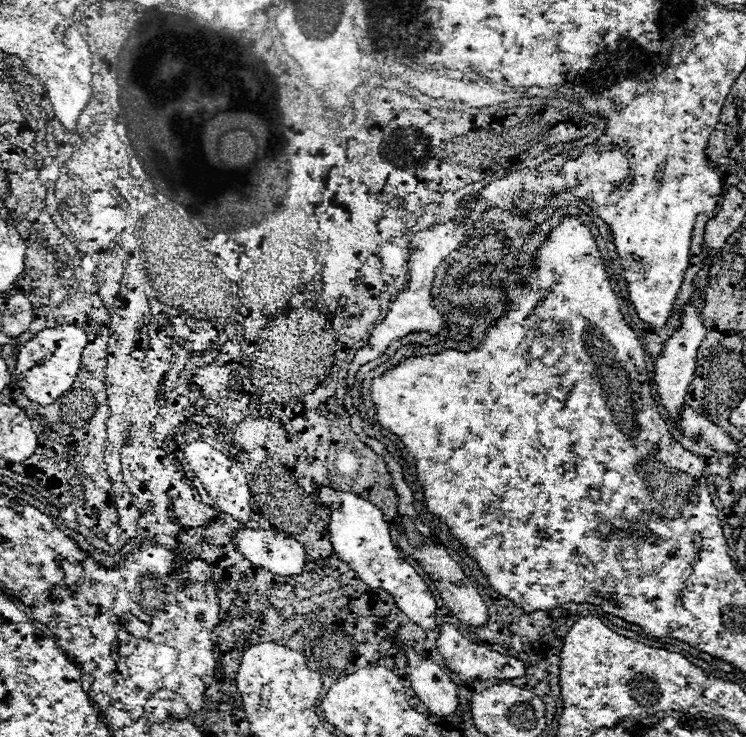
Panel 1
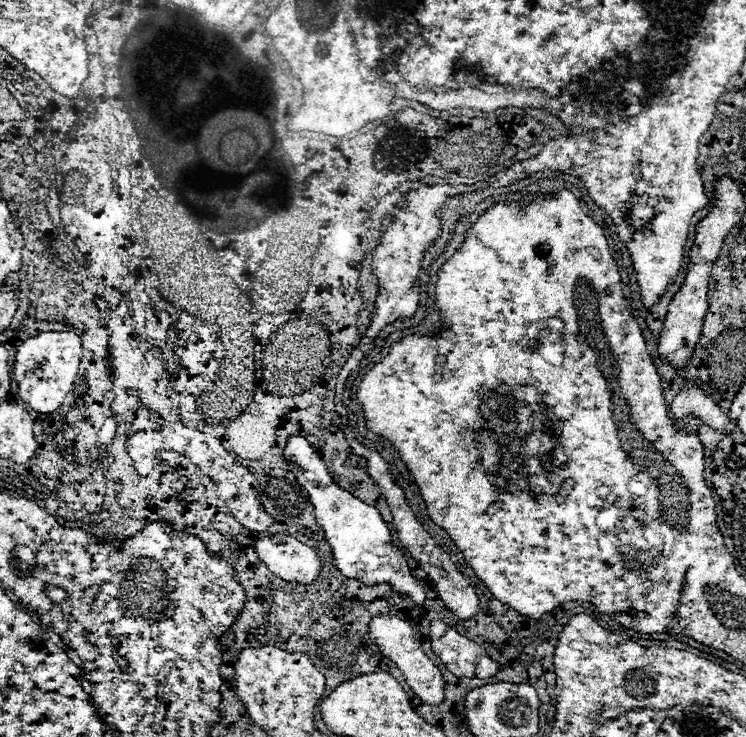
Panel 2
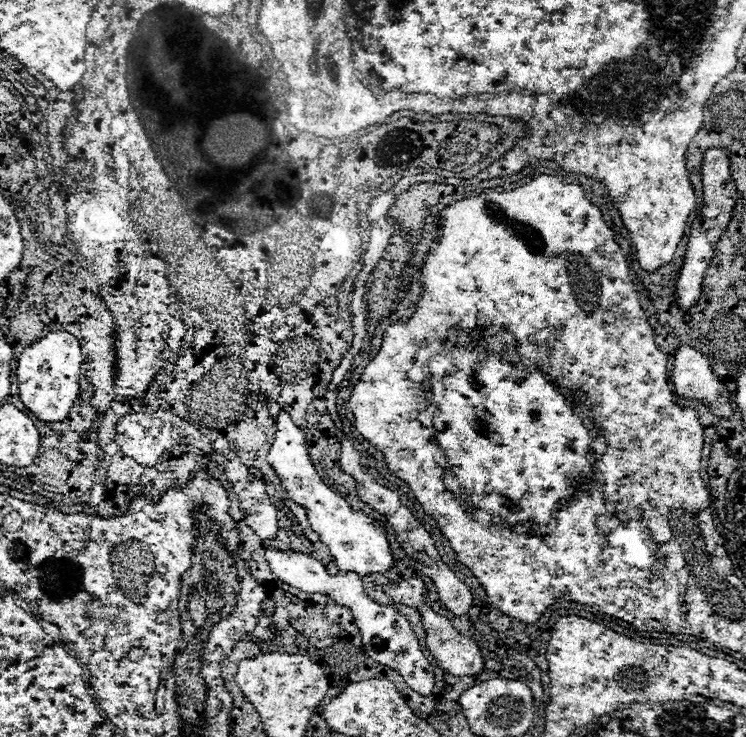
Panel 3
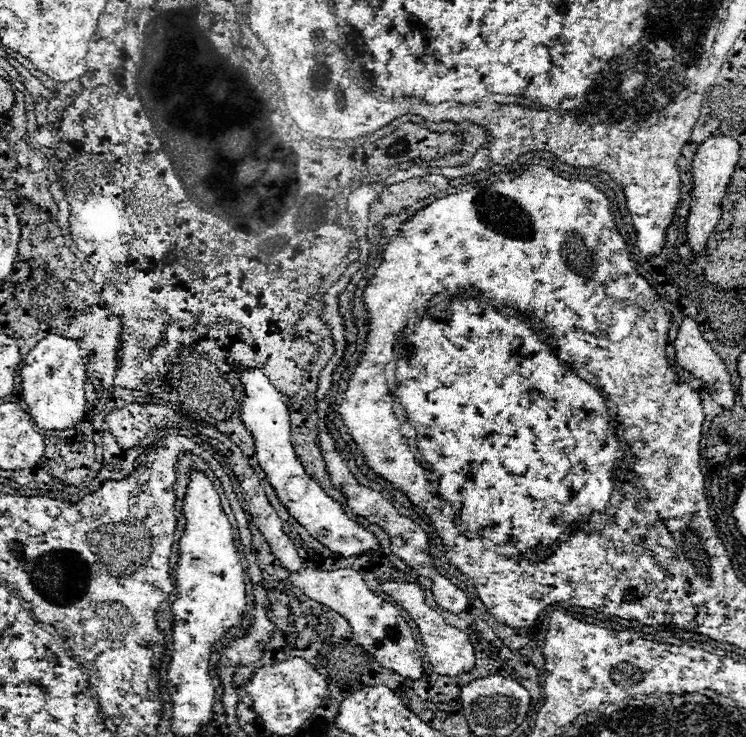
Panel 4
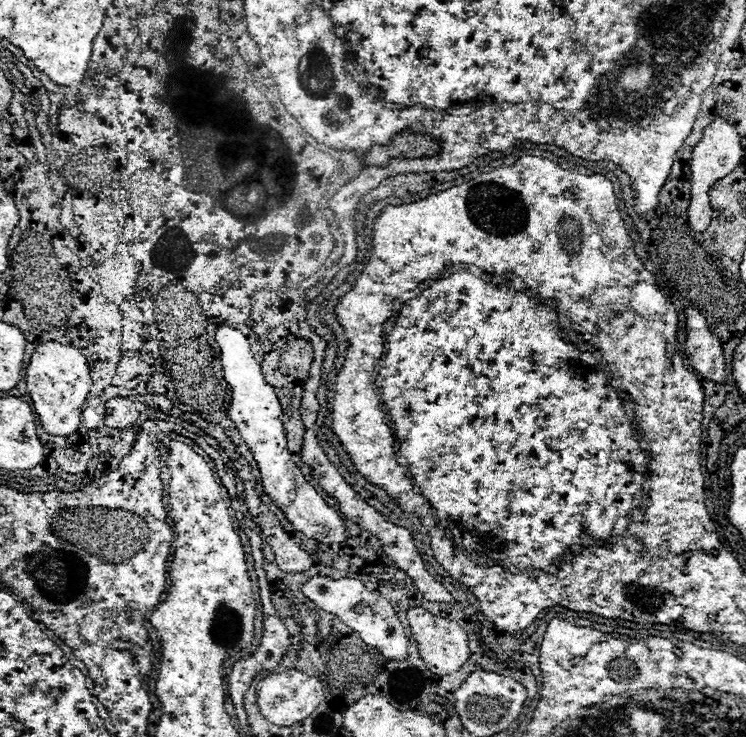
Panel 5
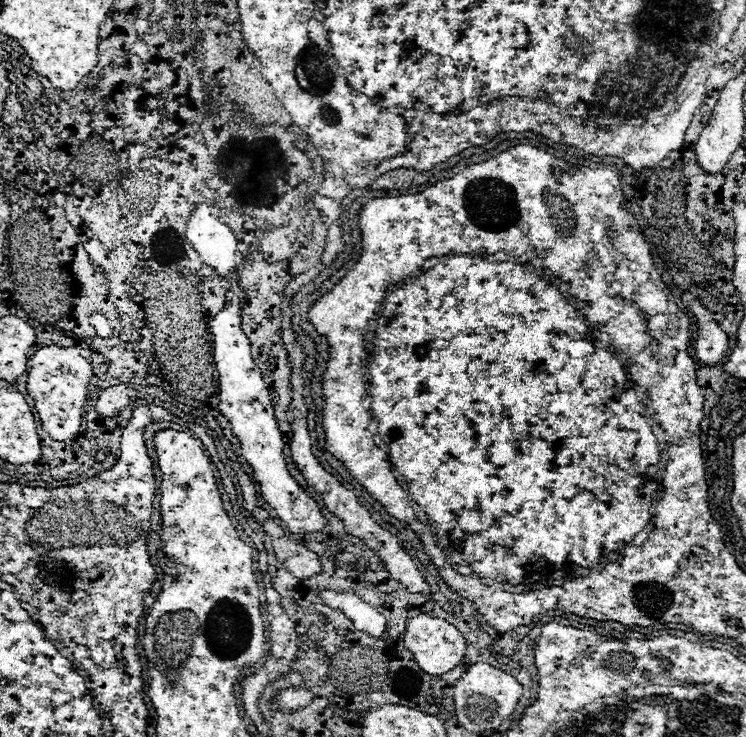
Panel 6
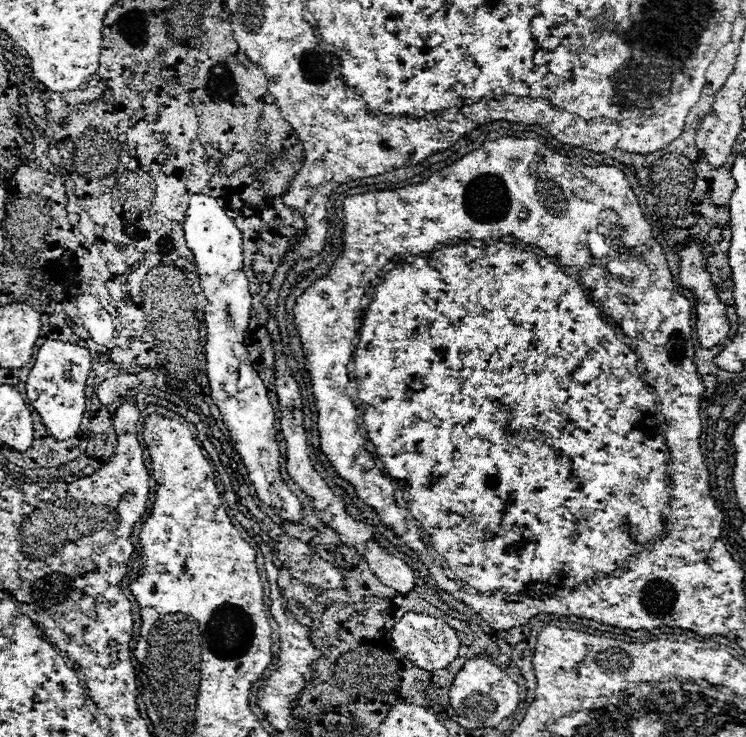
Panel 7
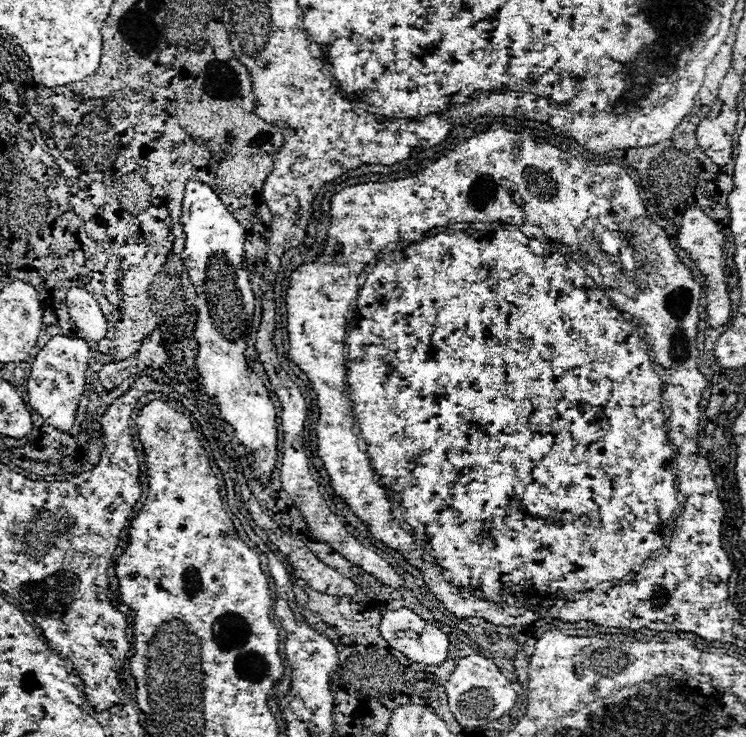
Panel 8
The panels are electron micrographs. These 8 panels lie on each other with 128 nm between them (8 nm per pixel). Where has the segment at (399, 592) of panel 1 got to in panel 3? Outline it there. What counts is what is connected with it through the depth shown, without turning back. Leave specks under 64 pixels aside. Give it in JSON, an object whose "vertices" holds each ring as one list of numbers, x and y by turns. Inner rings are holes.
{"vertices":[[272,400,272,402,266,402,266,406,270,416,276,420,276,432,274,432,274,440,266,456,266,462,276,470,288,498,306,510,312,530,318,534,320,542,324,542,330,548,330,554,338,570,356,572,362,578,372,572,386,572,392,566,394,558,388,548,386,530,382,528,382,524,362,512,352,510,344,498,334,494,324,484,324,480,316,474,312,460,308,458,302,430,294,426,288,412,284,412,278,402]]}

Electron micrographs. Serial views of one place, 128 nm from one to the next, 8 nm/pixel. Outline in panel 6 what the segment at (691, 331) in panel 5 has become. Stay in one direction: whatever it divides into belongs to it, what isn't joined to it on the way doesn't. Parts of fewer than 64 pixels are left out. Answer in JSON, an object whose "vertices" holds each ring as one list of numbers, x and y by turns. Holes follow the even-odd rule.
{"vertices":[[682,292,682,302,690,308,690,312,696,318,698,338,694,344,696,358,706,366,714,366,720,362,728,352,728,334,718,326,718,322,712,318,708,308,700,304,700,300,688,292]]}

